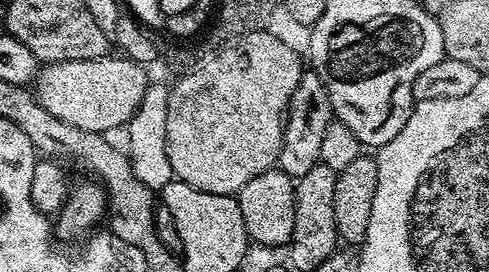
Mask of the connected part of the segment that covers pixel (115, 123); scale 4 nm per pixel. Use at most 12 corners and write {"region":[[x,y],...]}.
{"region":[[133,59],[41,66],[46,113],[101,133],[123,128],[150,76]]}

